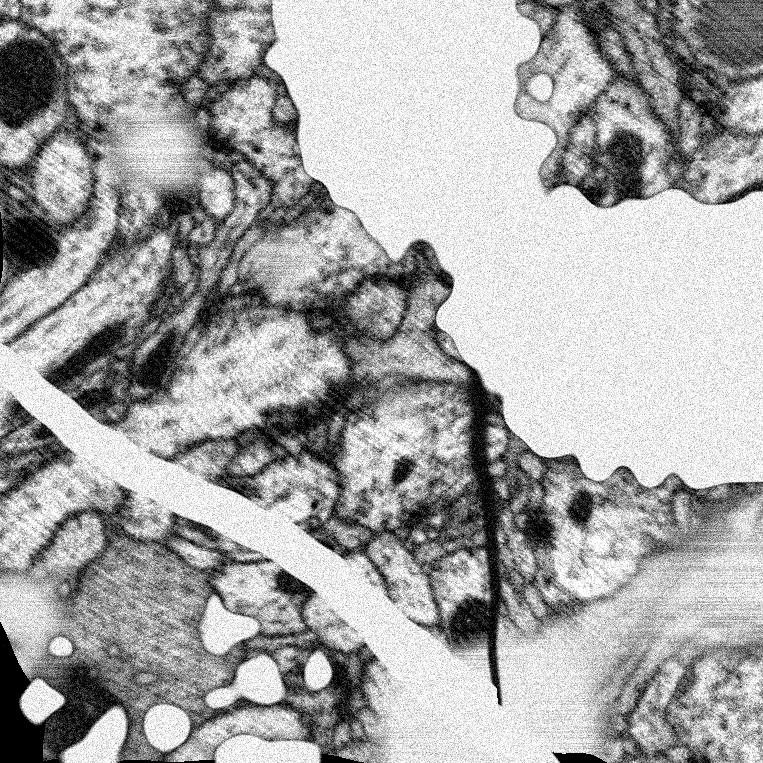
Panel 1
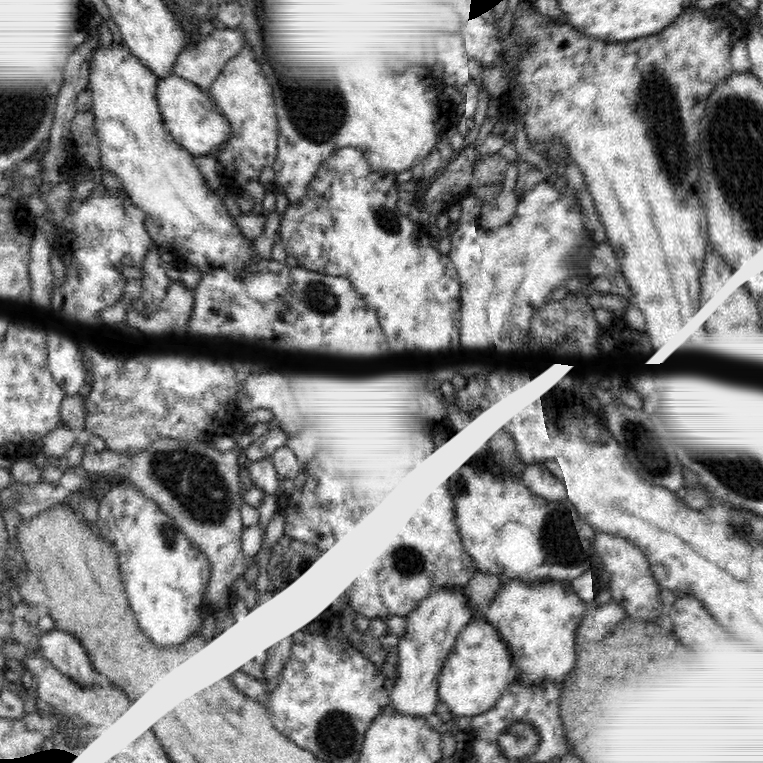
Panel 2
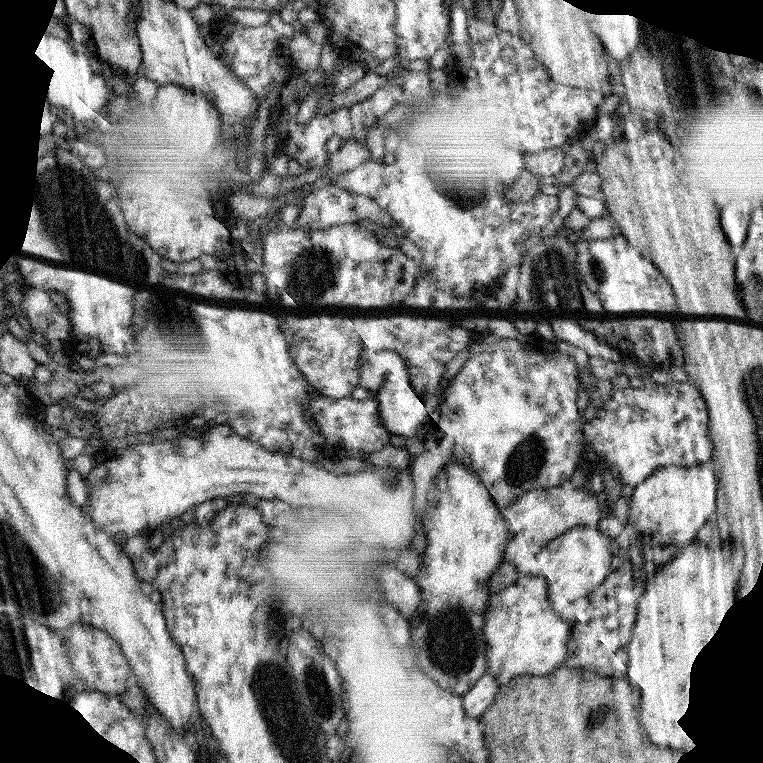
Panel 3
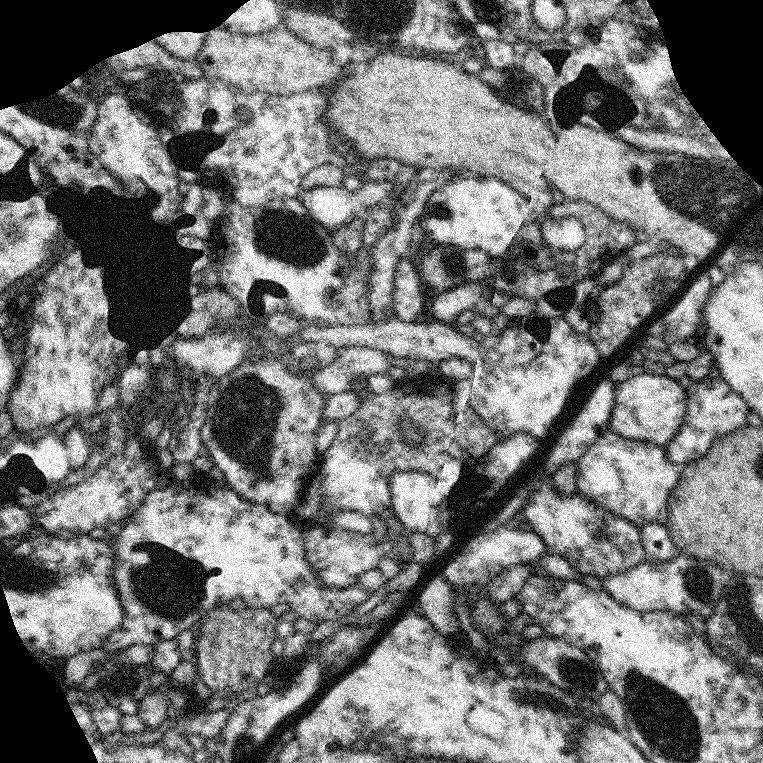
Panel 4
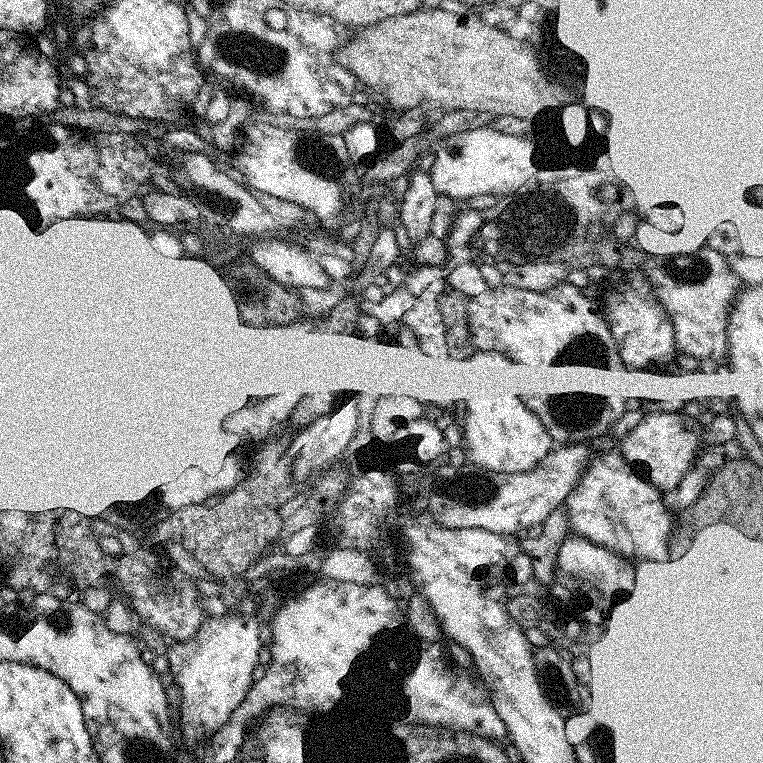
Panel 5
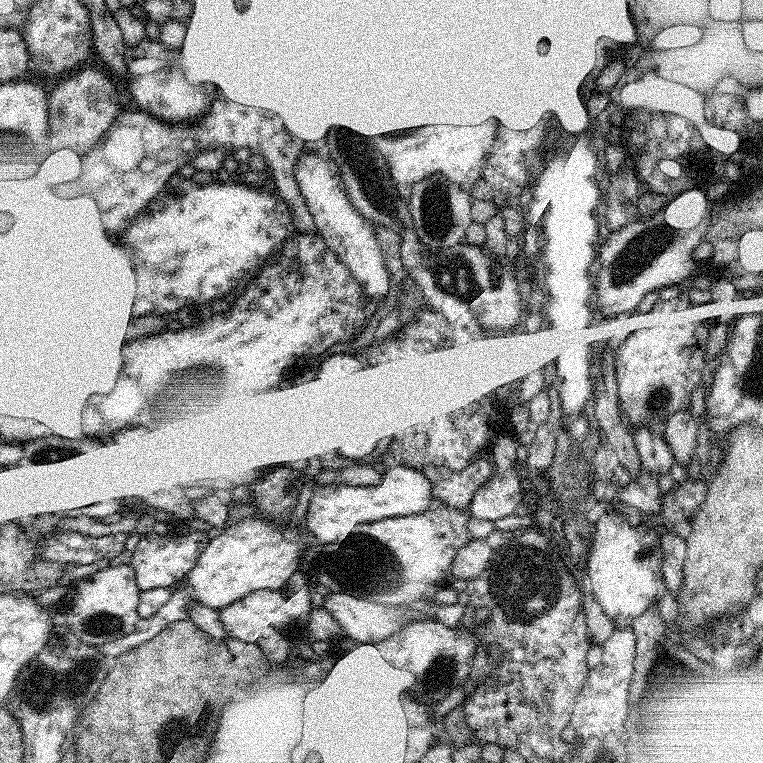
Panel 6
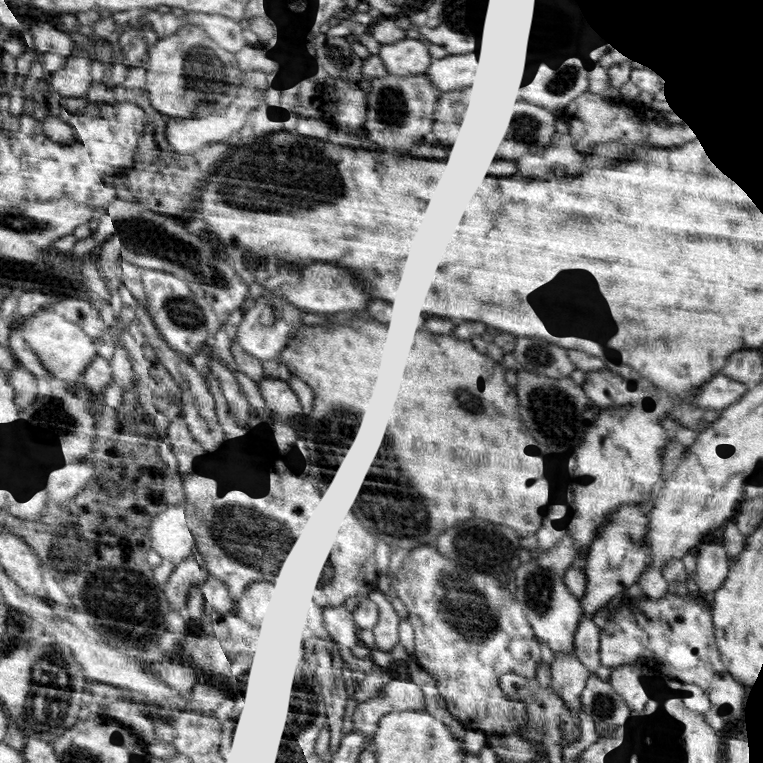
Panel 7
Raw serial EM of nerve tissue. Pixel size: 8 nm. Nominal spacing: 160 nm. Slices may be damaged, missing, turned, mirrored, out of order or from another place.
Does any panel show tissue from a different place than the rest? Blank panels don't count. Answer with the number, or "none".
7

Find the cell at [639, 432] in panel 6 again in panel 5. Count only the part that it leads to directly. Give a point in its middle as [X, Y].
[366, 143]

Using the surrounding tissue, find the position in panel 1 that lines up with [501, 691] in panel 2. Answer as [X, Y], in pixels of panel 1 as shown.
[308, 625]

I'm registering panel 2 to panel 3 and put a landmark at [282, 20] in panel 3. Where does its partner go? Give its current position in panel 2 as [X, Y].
[34, 164]

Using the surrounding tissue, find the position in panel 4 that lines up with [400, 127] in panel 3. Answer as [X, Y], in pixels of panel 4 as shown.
[218, 243]

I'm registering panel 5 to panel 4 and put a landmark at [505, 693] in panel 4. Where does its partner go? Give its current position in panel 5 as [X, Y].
[470, 676]

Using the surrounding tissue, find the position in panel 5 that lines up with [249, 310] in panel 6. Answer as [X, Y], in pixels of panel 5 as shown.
[371, 564]

